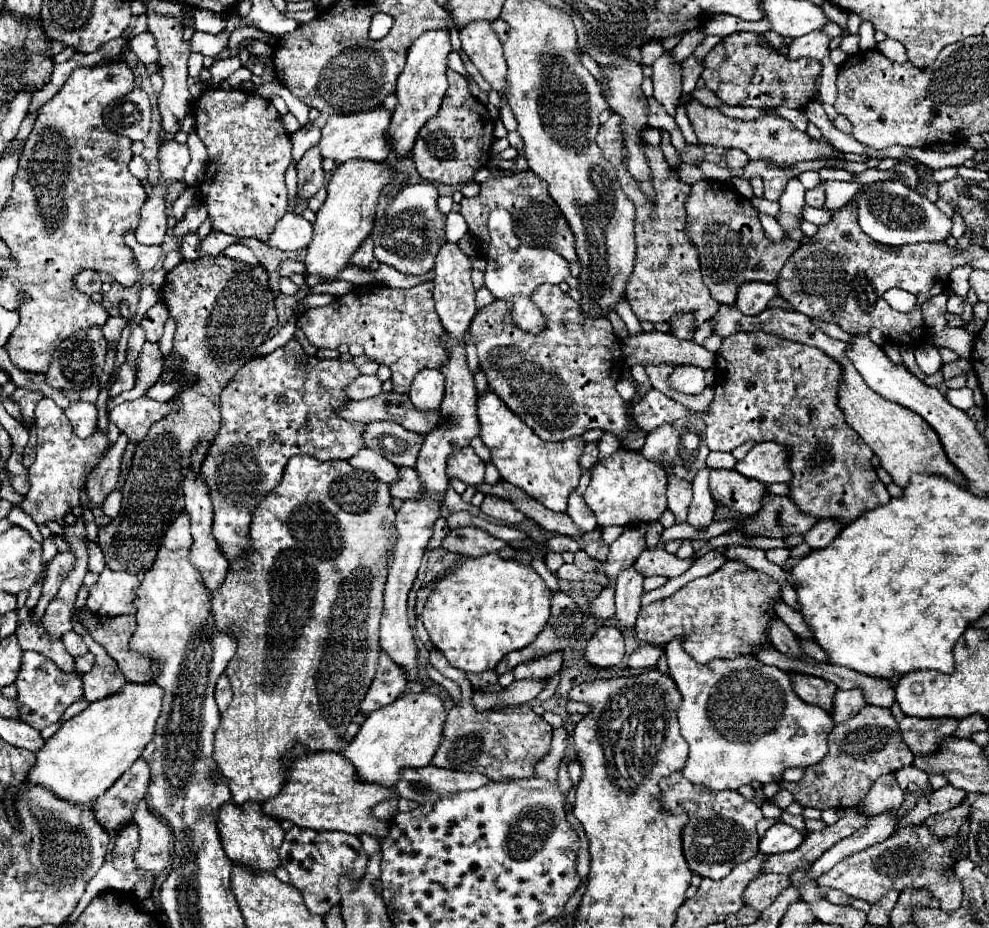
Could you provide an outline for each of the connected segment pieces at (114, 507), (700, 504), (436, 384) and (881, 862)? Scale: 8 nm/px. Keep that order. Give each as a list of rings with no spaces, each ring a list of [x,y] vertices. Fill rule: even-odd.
[[[115,489],[105,499],[102,510],[105,515],[115,518],[121,511],[122,492]]]
[[[705,466],[693,478],[693,500],[689,506],[687,522],[693,528],[709,526],[713,522],[713,512],[715,512],[715,500],[709,492],[709,468]]]
[[[421,370],[409,390],[411,402],[419,410],[437,410],[443,400],[443,390],[445,390],[445,378],[441,376],[439,370]]]
[[[919,824],[919,826],[901,828],[893,832],[893,836],[889,836],[887,840],[873,844],[865,850],[853,852],[851,856],[835,864],[829,872],[815,878],[815,882],[821,896],[827,896],[831,888],[837,888],[869,904],[877,904],[883,898],[883,894],[889,890],[901,892],[905,888],[917,888],[917,890],[925,888],[933,898],[939,900],[941,904],[939,908],[943,912],[953,912],[961,906],[961,900],[963,900],[963,886],[957,880],[953,870],[955,862],[961,858],[967,858],[965,838],[955,834],[939,840],[935,834],[931,834],[927,824]],[[955,850],[959,850],[957,856],[955,856]]]

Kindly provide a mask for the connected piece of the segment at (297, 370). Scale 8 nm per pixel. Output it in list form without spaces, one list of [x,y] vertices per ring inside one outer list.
[[[293,338],[285,346],[279,346],[267,356],[255,358],[241,366],[237,376],[221,392],[221,430],[211,442],[207,456],[203,460],[201,474],[209,484],[215,522],[213,534],[219,542],[221,552],[229,562],[239,560],[241,552],[249,546],[249,524],[253,518],[253,508],[281,482],[285,464],[295,454],[307,454],[317,460],[349,460],[361,448],[365,448],[363,432],[367,424],[355,424],[339,418],[339,410],[349,402],[345,388],[359,376],[353,362],[341,360],[319,360],[317,356],[307,356],[301,344]]]

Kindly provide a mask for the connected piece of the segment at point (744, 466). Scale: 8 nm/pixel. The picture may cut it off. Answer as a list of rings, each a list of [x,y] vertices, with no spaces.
[[[759,442],[749,454],[737,462],[735,470],[747,478],[761,480],[765,484],[791,482],[793,472],[789,470],[789,450],[779,442]]]

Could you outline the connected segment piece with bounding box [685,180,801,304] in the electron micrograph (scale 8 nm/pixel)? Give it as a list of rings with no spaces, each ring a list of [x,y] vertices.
[[[701,180],[691,186],[687,200],[687,234],[697,244],[701,256],[703,282],[711,296],[721,304],[735,304],[737,288],[743,282],[769,282],[777,280],[779,270],[787,258],[801,246],[791,238],[771,242],[759,222],[757,210],[749,200],[739,196],[725,182]]]

